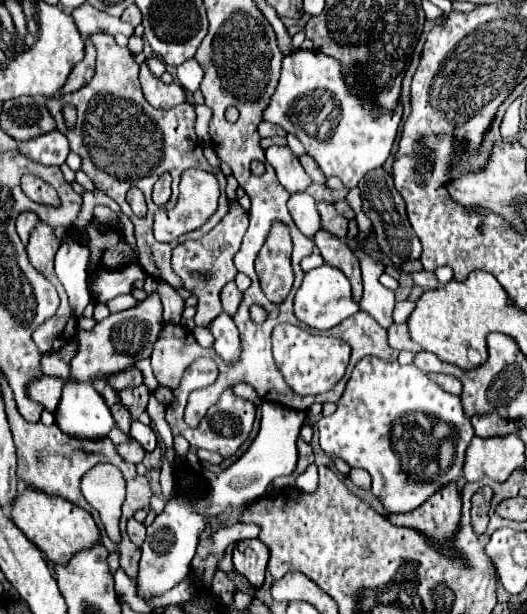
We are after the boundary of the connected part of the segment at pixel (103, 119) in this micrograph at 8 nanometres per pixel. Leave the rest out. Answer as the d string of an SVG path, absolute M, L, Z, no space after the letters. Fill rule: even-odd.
M93 34L91 40L93 46L97 48L95 76L87 86L83 86L77 92L69 96L51 98L47 106L57 122L57 130L67 136L71 150L81 156L83 160L81 170L91 178L95 188L105 192L109 198L113 198L121 206L121 212L127 214L129 220L133 222L139 266L149 276L165 280L173 288L181 288L181 280L173 274L169 258L171 258L171 250L183 240L161 244L153 238L151 232L153 214L159 210L159 206L153 204L151 192L153 192L153 184L163 172L169 172L173 176L173 184L179 184L179 176L185 172L185 168L213 170L203 156L203 150L195 134L195 108L191 102L183 102L179 106L173 106L171 110L153 108L141 92L139 64L135 62L131 50L127 46L119 46L115 38L109 34ZM65 104L75 106L77 110L77 122L73 128L69 128L63 120ZM131 186L141 188L147 198L149 210L145 218L137 218L131 212L131 206L125 202L125 194Z

